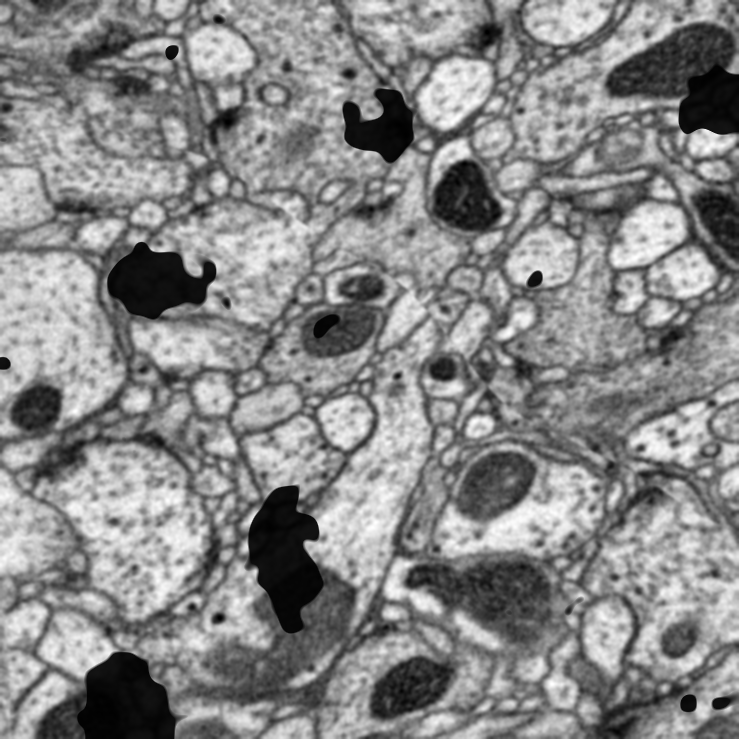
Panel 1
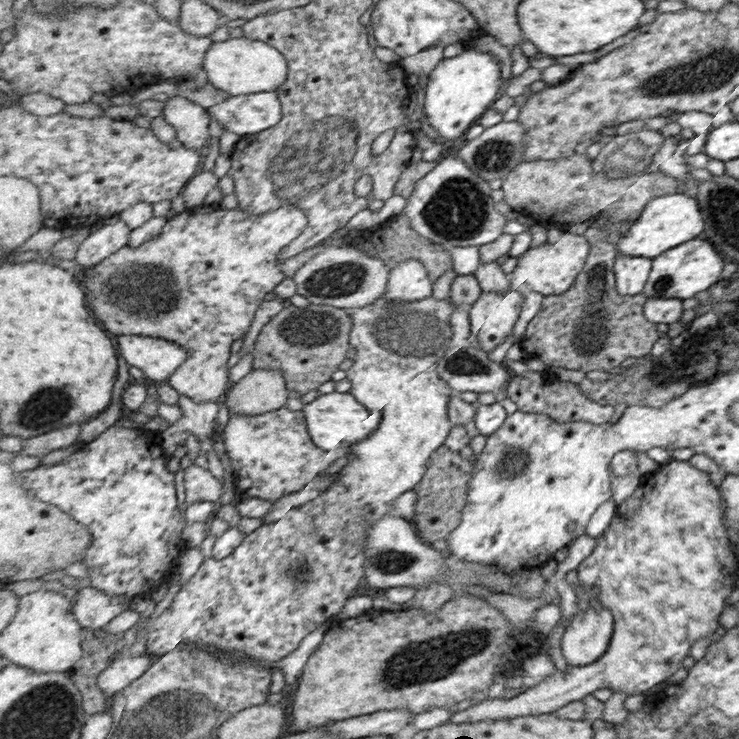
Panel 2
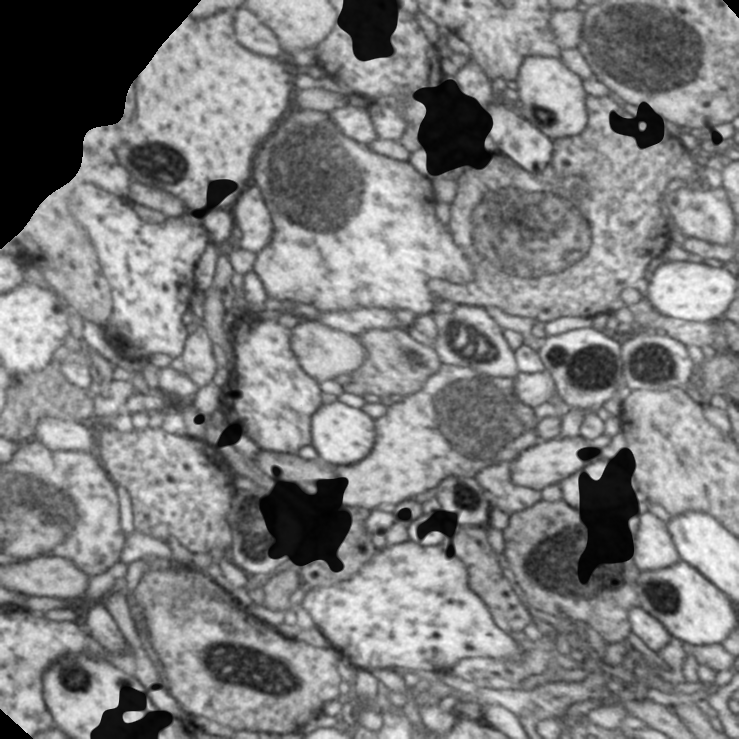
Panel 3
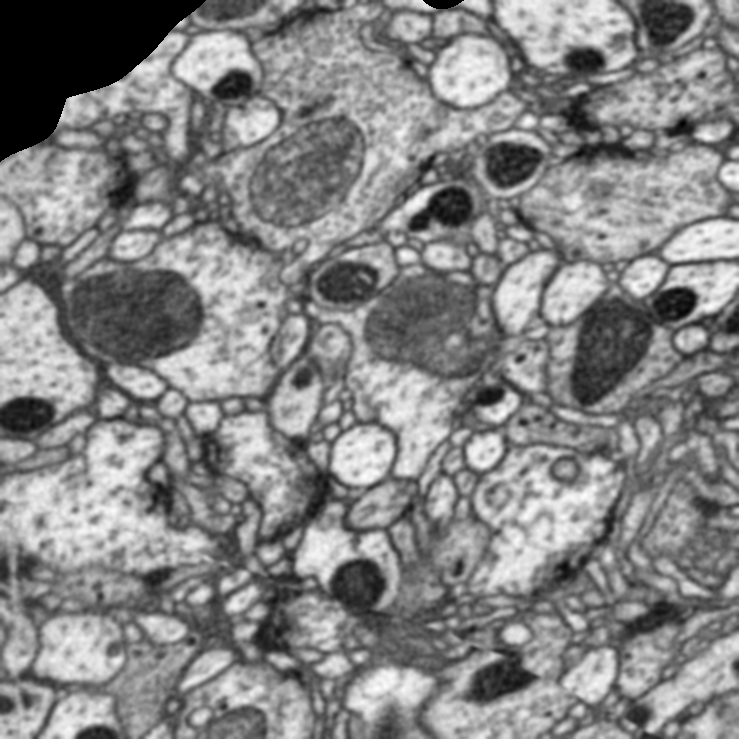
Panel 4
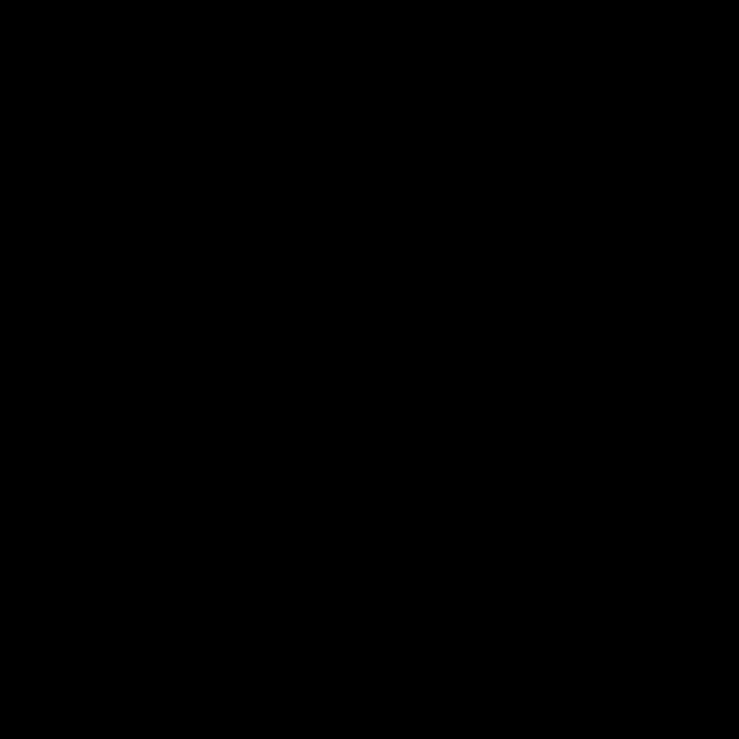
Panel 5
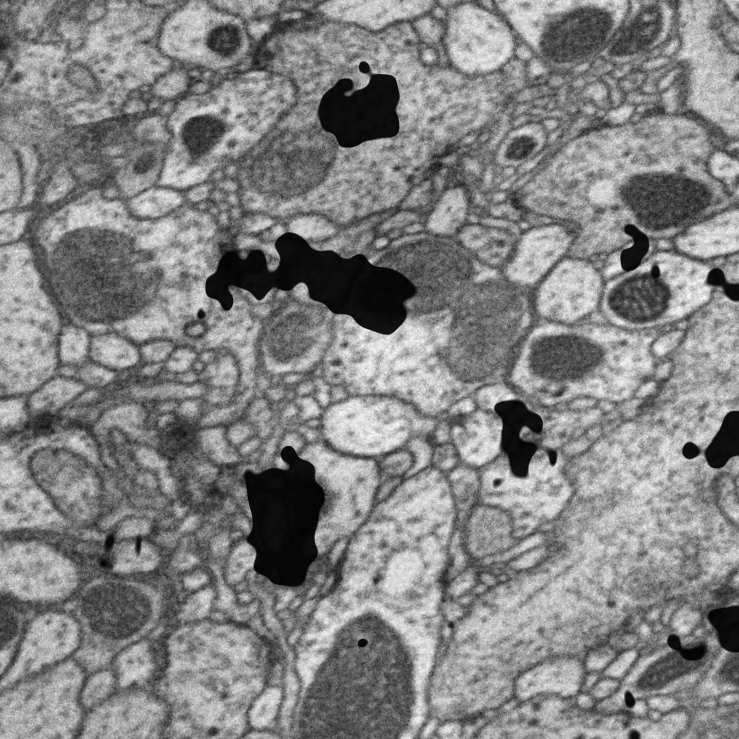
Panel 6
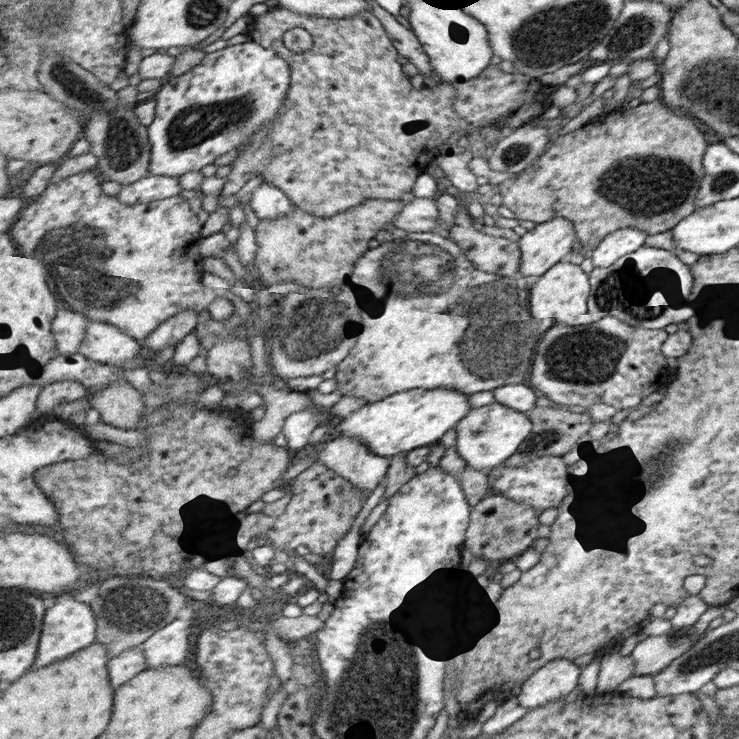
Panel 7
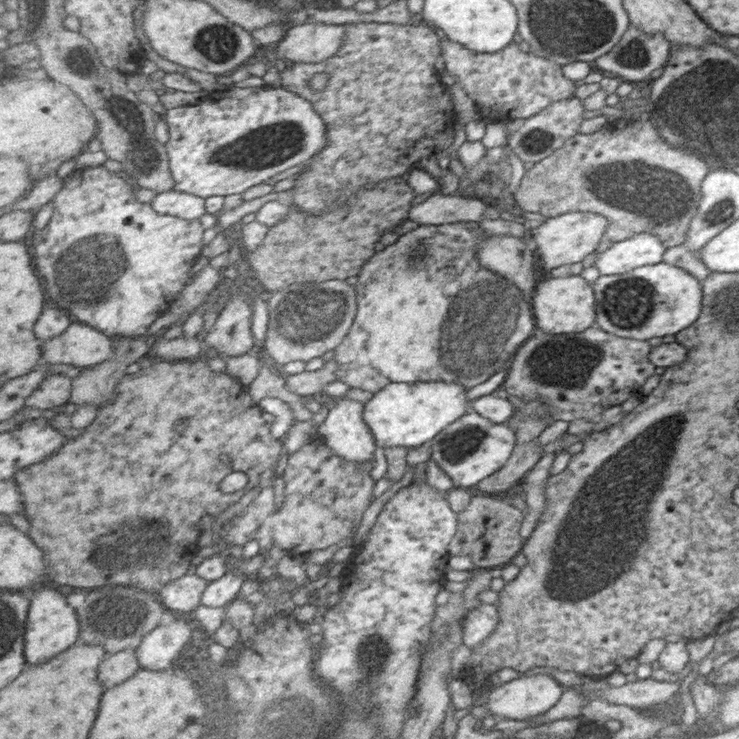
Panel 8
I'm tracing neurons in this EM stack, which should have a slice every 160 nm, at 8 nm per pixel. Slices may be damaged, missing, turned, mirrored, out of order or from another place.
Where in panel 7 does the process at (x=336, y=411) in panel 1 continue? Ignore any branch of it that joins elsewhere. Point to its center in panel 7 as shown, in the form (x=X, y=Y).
(x=408, y=420)

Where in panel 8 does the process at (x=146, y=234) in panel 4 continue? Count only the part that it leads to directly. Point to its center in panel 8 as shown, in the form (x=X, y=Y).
(x=187, y=205)

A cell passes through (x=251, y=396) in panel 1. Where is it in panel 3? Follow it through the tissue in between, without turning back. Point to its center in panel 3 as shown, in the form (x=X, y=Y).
(x=321, y=351)

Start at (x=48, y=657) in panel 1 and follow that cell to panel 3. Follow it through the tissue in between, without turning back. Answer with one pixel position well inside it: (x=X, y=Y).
(x=27, y=329)

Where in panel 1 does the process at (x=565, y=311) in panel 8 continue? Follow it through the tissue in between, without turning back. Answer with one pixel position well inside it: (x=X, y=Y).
(x=546, y=258)

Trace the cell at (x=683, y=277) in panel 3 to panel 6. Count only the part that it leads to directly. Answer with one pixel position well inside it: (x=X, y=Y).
(x=478, y=42)

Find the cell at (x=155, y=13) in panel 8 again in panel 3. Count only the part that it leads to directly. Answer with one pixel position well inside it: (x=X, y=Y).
(x=554, y=97)

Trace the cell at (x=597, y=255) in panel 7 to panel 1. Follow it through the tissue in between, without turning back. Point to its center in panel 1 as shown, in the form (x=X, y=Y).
(x=630, y=296)

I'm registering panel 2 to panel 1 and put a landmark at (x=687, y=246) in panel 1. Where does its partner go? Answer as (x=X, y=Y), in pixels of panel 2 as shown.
(x=692, y=237)

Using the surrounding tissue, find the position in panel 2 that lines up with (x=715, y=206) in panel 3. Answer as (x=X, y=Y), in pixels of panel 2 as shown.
(x=412, y=7)

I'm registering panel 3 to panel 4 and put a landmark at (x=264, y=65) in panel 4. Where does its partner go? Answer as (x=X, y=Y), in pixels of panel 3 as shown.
(x=583, y=122)

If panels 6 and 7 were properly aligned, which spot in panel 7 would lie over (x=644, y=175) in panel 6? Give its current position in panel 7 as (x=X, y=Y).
(x=632, y=168)

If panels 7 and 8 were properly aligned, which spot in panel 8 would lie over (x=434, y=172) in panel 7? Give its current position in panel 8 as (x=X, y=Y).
(x=451, y=161)

